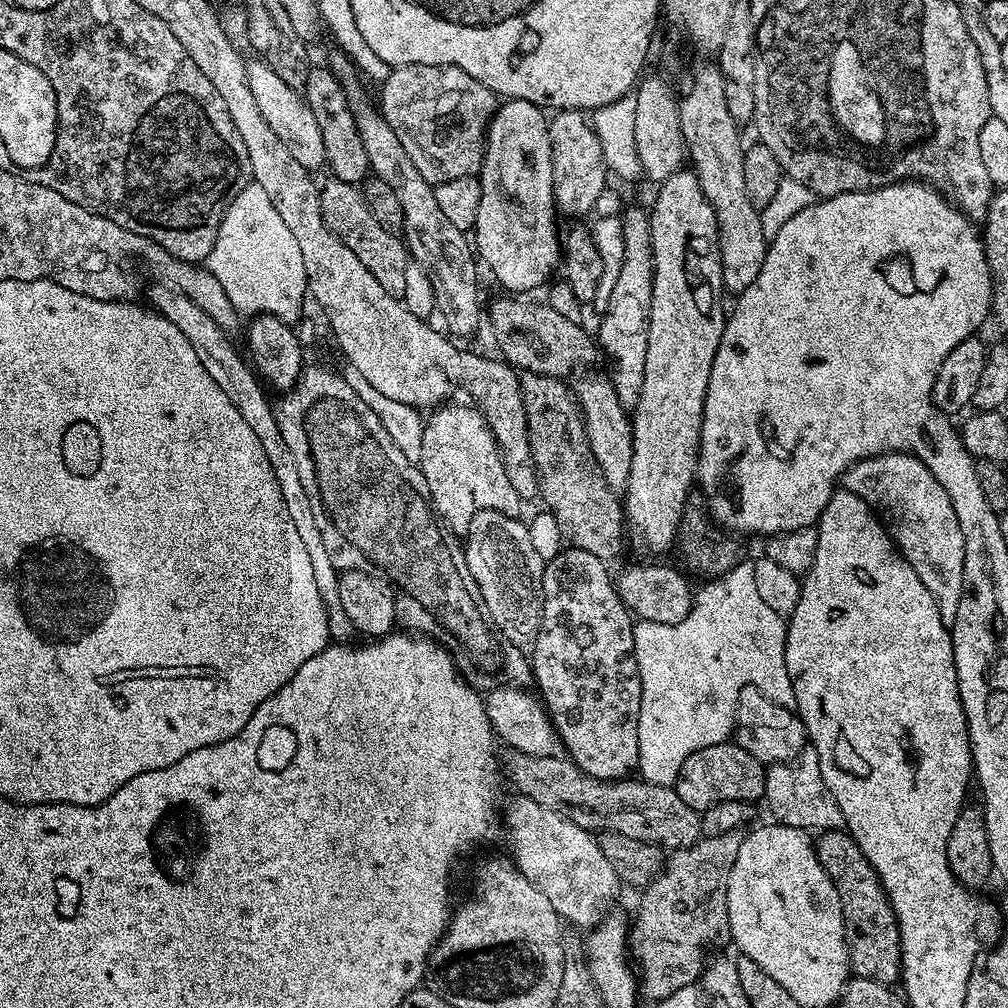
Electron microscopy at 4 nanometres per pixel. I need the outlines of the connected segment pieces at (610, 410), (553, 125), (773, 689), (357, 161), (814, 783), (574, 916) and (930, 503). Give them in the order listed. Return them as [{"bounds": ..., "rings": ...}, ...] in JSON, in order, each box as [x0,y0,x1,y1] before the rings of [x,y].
[{"bounds":[574,374,632,494],"rings":[[[580,374],[575,377],[574,397],[580,405],[584,416],[586,438],[589,439],[590,450],[594,450],[594,462],[602,470],[602,478],[612,491],[620,494],[628,487],[630,464],[632,458],[632,422],[629,409],[625,408],[618,398],[611,379],[600,376]]]},{"bounds":[548,108,610,218],"rings":[[[566,108],[557,111],[548,121],[550,134],[550,158],[554,178],[554,198],[561,213],[574,218],[593,211],[598,196],[609,183],[610,173],[602,158],[602,142],[592,128],[592,121],[583,111]]]},{"bounds":[632,562,796,785],"rings":[[[745,562],[738,566],[734,566],[732,570],[726,573],[724,576],[719,576],[716,579],[709,579],[704,585],[705,588],[699,589],[698,596],[700,596],[704,601],[693,603],[692,611],[688,613],[687,618],[682,622],[677,624],[663,624],[662,622],[650,622],[649,620],[640,620],[639,623],[635,625],[632,629],[634,634],[634,650],[636,651],[636,661],[638,662],[638,674],[640,675],[640,685],[642,686],[642,698],[640,699],[640,717],[638,718],[638,750],[640,751],[640,762],[638,765],[638,772],[643,779],[650,783],[665,784],[665,785],[675,785],[678,774],[682,770],[682,762],[686,762],[686,758],[690,758],[690,754],[694,754],[694,750],[702,750],[706,746],[714,746],[715,744],[725,743],[733,735],[736,726],[736,710],[740,702],[740,691],[743,688],[749,686],[753,688],[759,688],[761,694],[766,698],[770,698],[774,703],[780,704],[783,708],[795,709],[796,699],[794,698],[794,686],[790,682],[790,674],[786,670],[786,634],[788,633],[788,625],[786,623],[785,617],[779,616],[774,610],[770,610],[770,606],[766,606],[766,602],[758,595],[758,586],[754,582],[754,563]]]},{"bounds":[302,67,370,186],"rings":[[[309,67],[306,74],[306,86],[302,90],[304,101],[310,106],[314,119],[318,122],[318,130],[322,133],[324,147],[324,164],[331,175],[342,182],[350,182],[357,186],[369,179],[370,169],[366,158],[366,146],[362,146],[362,138],[358,134],[358,126],[354,122],[354,114],[348,94],[344,94],[340,78],[331,67]]]},{"bounds":[764,747,844,833],"rings":[[[804,747],[792,760],[784,764],[767,765],[764,773],[764,800],[772,812],[784,808],[783,823],[792,828],[813,830],[817,833],[827,832],[830,828],[844,828],[842,810],[830,794],[822,778],[822,766],[815,748]]]},{"bounds":[502,795,622,930],"rings":[[[517,795],[516,800],[508,804],[508,813],[503,813],[502,824],[508,827],[508,840],[512,843],[511,859],[514,861],[520,873],[542,894],[546,894],[546,899],[550,901],[550,906],[559,914],[561,921],[577,924],[583,930],[591,929],[600,923],[605,916],[609,915],[612,903],[616,900],[616,895],[622,889],[622,883],[614,872],[614,867],[606,860],[602,850],[599,849],[595,835],[582,826],[575,825],[572,820],[556,812],[553,809],[547,809],[546,806],[540,806],[537,802],[522,795]]]},{"bounds":[842,452,966,625],"rings":[[[887,452],[860,460],[846,469],[842,488],[872,507],[896,541],[906,562],[914,566],[914,574],[922,578],[922,586],[934,594],[942,622],[952,625],[958,614],[958,602],[962,602],[966,546],[962,526],[958,526],[960,516],[954,514],[954,502],[950,502],[950,494],[942,490],[942,482],[938,482],[938,478],[934,478],[934,474],[930,474],[928,467],[916,456],[906,452]]]}]

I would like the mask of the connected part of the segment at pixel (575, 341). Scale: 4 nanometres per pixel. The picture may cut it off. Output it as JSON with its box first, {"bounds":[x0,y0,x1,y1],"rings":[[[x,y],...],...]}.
{"bounds":[486,298,602,378],"rings":[[[504,298],[508,300],[496,300],[486,308],[486,324],[492,327],[492,336],[496,339],[496,344],[500,347],[499,355],[513,368],[523,372],[533,372],[544,376],[555,376],[568,378],[581,370],[588,370],[591,364],[596,364],[602,360],[602,349],[597,337],[592,336],[580,325],[580,322],[566,318],[558,314],[547,302],[531,304],[528,298]]]}

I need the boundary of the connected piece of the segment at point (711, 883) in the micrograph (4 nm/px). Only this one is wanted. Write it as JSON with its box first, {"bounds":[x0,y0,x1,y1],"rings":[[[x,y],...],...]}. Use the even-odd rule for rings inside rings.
{"bounds":[634,828,745,1001],"rings":[[[735,828],[726,834],[704,836],[685,849],[673,851],[660,873],[642,888],[636,924],[634,920],[634,964],[638,969],[638,988],[643,999],[645,996],[645,1001],[665,1000],[672,994],[678,994],[678,990],[696,984],[704,975],[704,951],[707,948],[720,948],[731,941],[728,879],[745,835],[744,828]]]}

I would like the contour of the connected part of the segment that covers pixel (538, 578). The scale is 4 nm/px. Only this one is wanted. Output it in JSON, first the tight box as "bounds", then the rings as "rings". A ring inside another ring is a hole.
{"bounds":[463,510,545,646],"rings":[[[482,510],[467,530],[467,540],[463,545],[466,566],[470,566],[470,574],[474,574],[474,582],[478,582],[478,590],[482,594],[483,609],[491,627],[507,643],[517,646],[531,645],[542,626],[544,613],[544,595],[542,594],[542,578],[544,577],[545,560],[534,551],[530,543],[528,525],[523,519],[507,516],[494,510]]]}

